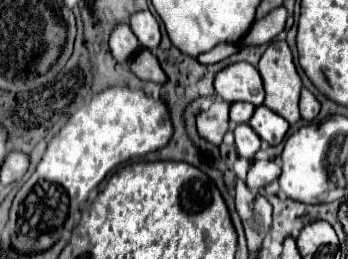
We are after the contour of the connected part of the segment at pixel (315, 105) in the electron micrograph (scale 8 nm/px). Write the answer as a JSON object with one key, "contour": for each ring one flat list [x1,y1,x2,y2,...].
{"contour":[[304,87,302,95,300,95,300,115,302,115,302,119,312,121,318,115,318,111,320,111,318,99]]}

